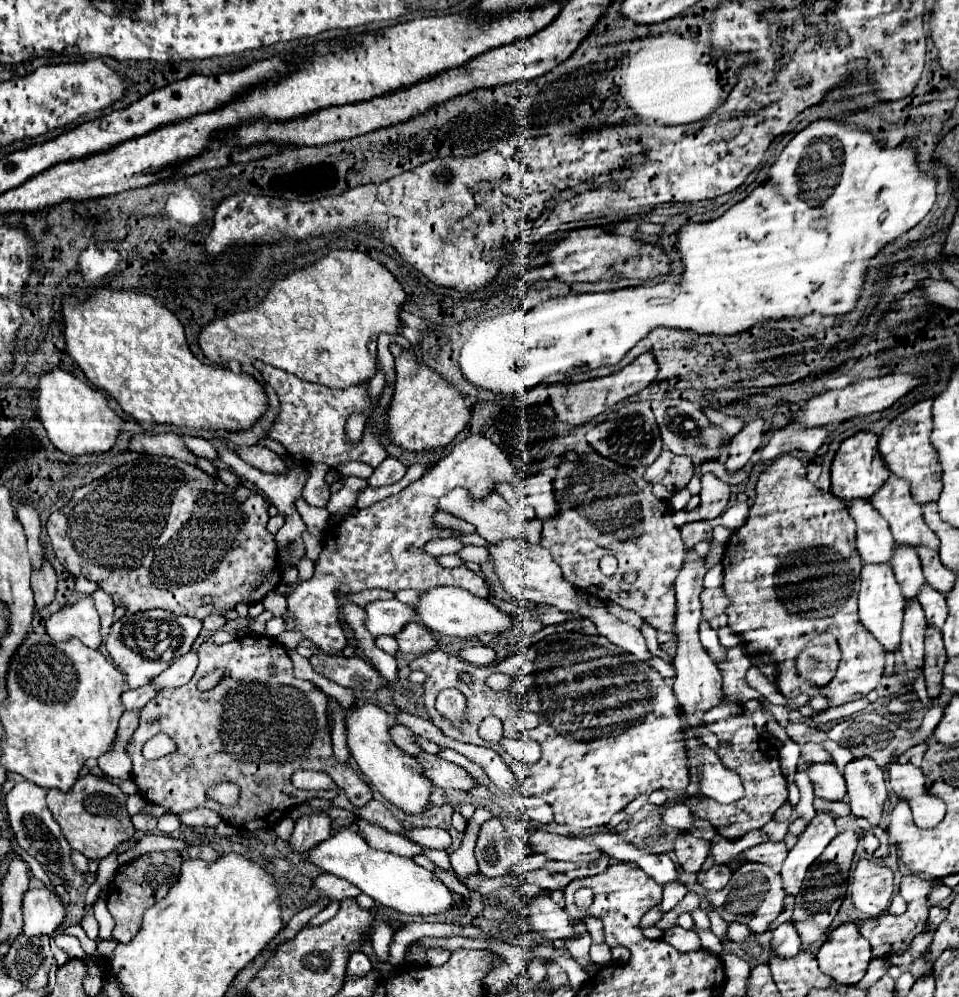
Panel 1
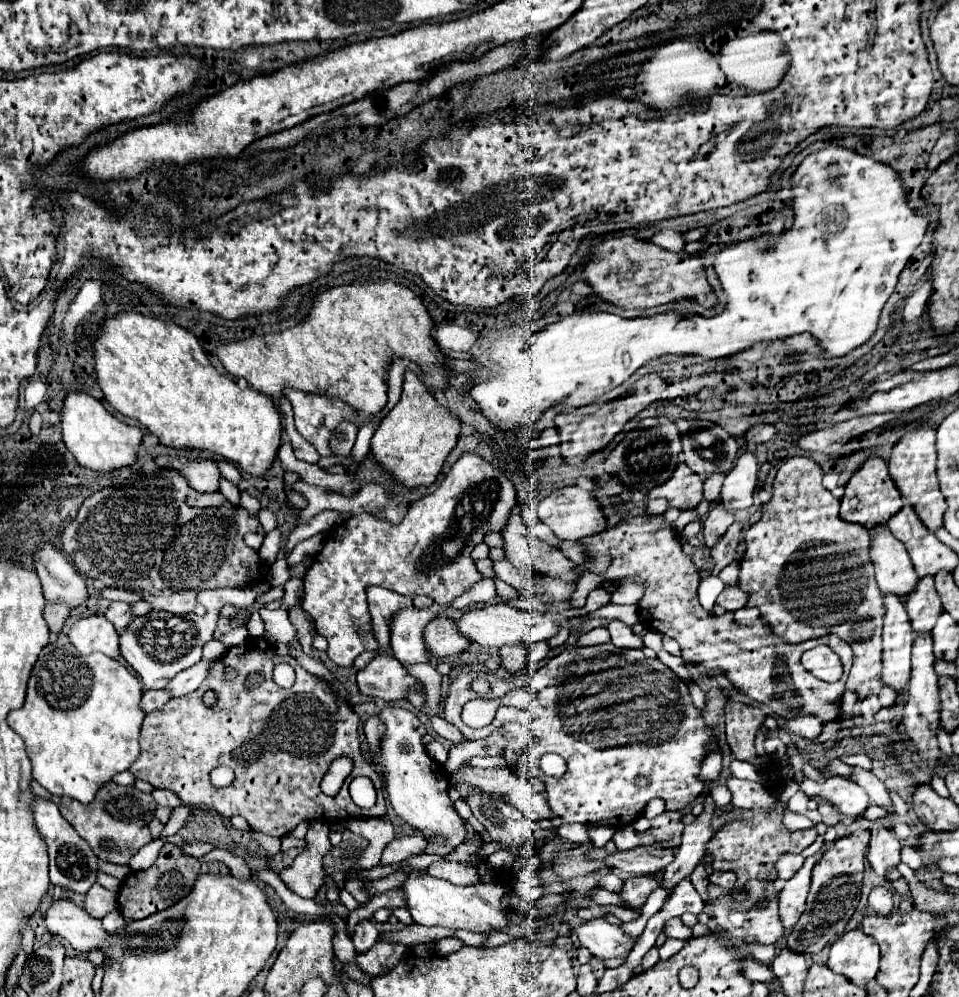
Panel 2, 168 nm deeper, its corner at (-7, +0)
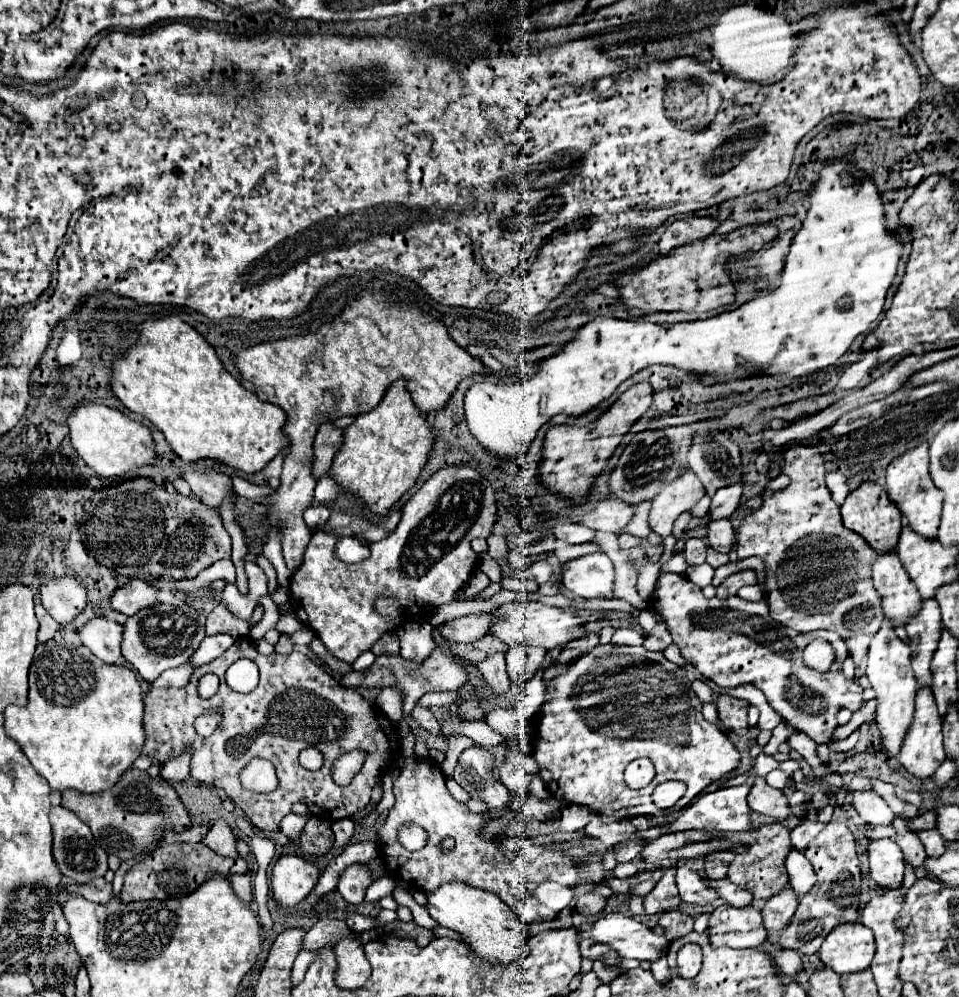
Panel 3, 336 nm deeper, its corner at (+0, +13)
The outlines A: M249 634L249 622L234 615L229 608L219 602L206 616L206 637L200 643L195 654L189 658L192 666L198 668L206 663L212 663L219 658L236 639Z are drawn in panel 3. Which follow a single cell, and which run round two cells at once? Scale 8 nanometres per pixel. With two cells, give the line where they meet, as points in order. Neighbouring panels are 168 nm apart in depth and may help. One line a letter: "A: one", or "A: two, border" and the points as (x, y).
A: two, border (206, 636), (215, 632), (227, 632), (235, 639)

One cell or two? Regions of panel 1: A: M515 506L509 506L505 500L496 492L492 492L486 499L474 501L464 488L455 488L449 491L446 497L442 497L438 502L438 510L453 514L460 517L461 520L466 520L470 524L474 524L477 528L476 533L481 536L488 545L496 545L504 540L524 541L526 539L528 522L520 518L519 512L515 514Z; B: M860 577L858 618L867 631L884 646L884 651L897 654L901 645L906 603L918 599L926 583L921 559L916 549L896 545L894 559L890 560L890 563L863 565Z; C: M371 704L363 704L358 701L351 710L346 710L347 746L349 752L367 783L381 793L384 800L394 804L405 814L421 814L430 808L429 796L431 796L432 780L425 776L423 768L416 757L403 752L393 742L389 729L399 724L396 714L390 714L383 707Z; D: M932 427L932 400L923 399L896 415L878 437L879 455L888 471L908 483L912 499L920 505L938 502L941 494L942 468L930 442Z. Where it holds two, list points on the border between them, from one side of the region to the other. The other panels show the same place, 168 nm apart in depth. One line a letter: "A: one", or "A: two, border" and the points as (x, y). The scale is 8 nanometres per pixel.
A: one
B: two, border (890, 563), (894, 580), (898, 584), (902, 598), (906, 602)
C: one
D: one

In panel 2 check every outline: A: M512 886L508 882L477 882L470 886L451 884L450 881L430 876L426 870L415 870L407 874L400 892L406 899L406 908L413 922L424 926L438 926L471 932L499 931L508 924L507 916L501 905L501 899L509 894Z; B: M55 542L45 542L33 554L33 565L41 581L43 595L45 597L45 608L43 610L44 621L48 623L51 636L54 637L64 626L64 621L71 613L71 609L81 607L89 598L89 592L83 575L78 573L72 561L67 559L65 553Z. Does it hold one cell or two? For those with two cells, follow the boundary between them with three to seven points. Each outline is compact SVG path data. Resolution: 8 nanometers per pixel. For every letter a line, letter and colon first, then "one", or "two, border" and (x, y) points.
A: one
B: two, border (45, 601), (60, 601), (70, 609)

